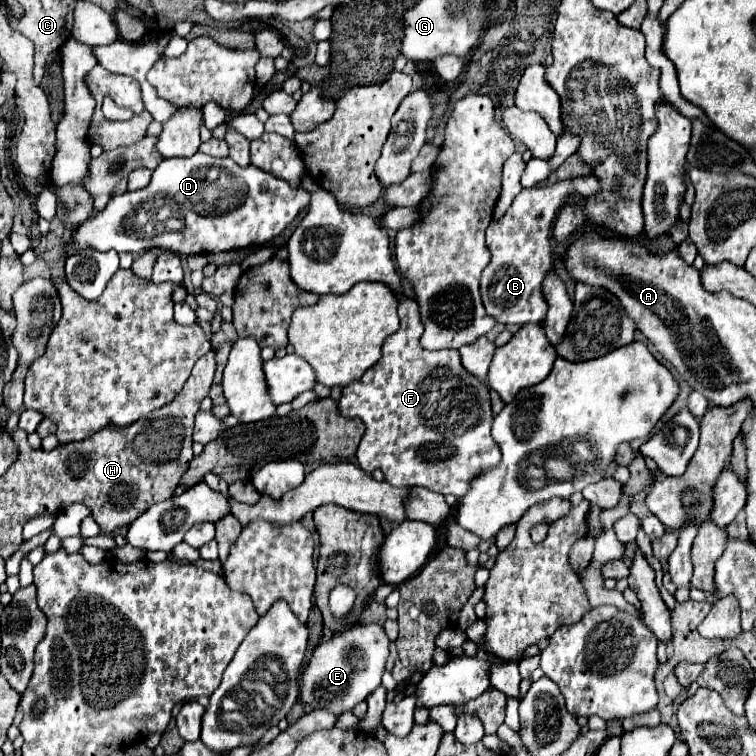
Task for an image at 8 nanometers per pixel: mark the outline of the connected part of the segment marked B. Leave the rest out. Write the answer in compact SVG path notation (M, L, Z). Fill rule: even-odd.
M594 175L588 177L578 177L578 179L568 179L568 181L558 181L550 187L532 187L532 189L522 189L516 199L512 201L510 209L500 221L492 221L486 231L486 245L492 253L492 261L488 267L482 271L480 279L480 293L482 301L486 307L486 313L496 319L496 323L502 325L526 325L526 323L540 323L548 311L548 303L542 295L542 281L544 273L552 269L552 225L556 221L556 211L564 205L564 201L572 199L574 195L578 197L588 197L596 195L600 191L600 181Z

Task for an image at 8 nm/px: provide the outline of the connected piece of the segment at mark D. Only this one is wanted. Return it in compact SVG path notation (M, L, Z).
M198 151L192 157L164 159L152 173L152 181L146 189L112 197L102 211L92 213L86 221L76 225L64 245L64 257L76 253L78 247L142 253L142 229L164 229L150 237L150 245L180 255L264 245L282 233L308 203L308 191L300 187L292 189L280 177L260 171L254 165L238 167L230 157L216 159Z

